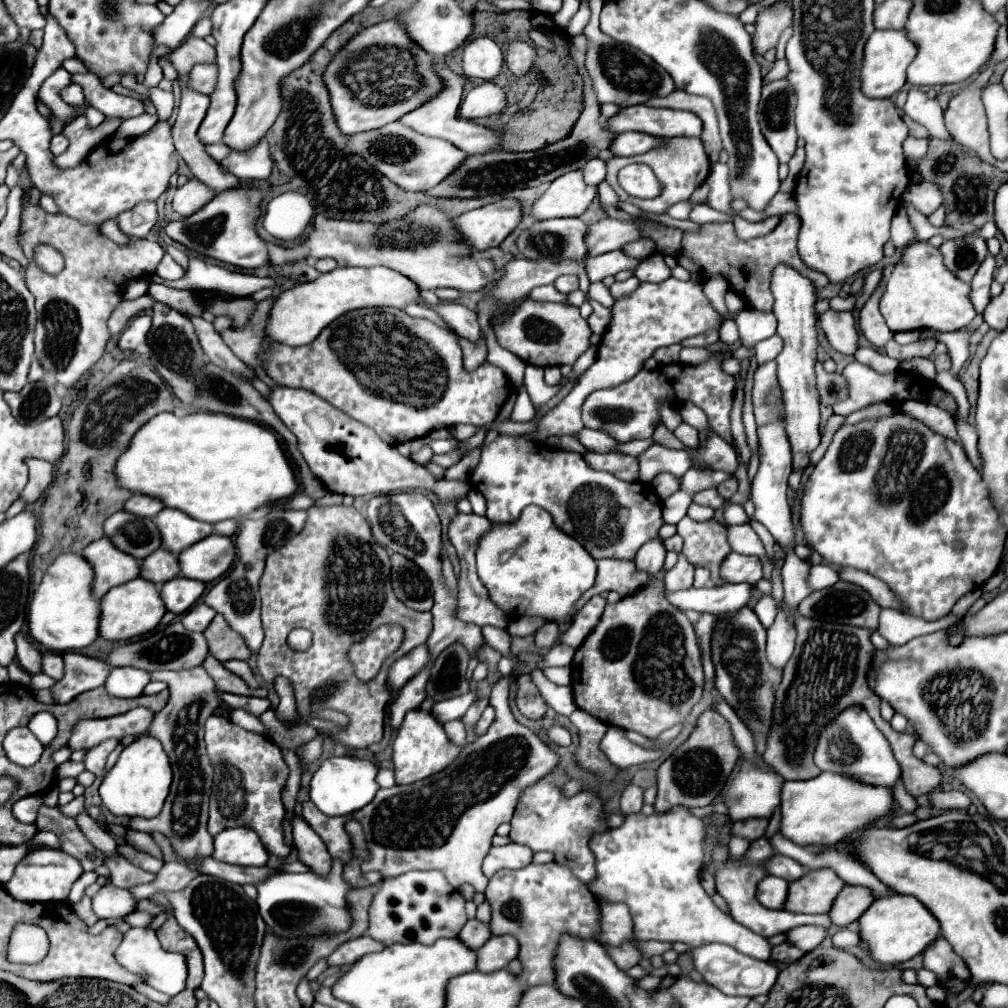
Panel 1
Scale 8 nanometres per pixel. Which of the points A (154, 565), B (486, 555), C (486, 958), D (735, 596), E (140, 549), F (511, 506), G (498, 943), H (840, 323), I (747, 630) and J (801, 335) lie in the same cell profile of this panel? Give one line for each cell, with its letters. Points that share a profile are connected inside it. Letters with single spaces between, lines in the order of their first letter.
A
B
C G
D
E
F
H
I
J

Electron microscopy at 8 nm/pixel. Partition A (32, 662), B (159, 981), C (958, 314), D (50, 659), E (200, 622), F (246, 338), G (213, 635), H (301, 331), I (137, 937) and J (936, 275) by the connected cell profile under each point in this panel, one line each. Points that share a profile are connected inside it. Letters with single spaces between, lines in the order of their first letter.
A
B I
C J
D
E
F
G
H

